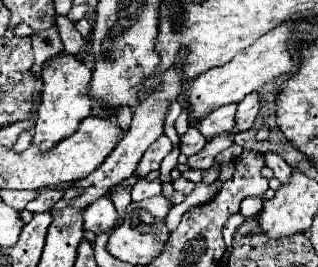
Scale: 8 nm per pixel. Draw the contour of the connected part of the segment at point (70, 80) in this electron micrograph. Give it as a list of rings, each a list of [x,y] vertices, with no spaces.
[[[63,51],[61,55],[53,55],[43,63],[41,79],[43,79],[43,91],[41,91],[41,105],[37,111],[39,117],[35,125],[33,143],[37,143],[41,151],[47,151],[57,141],[75,133],[81,119],[91,115],[91,101],[87,97],[87,83],[91,79],[91,69],[75,55]]]

